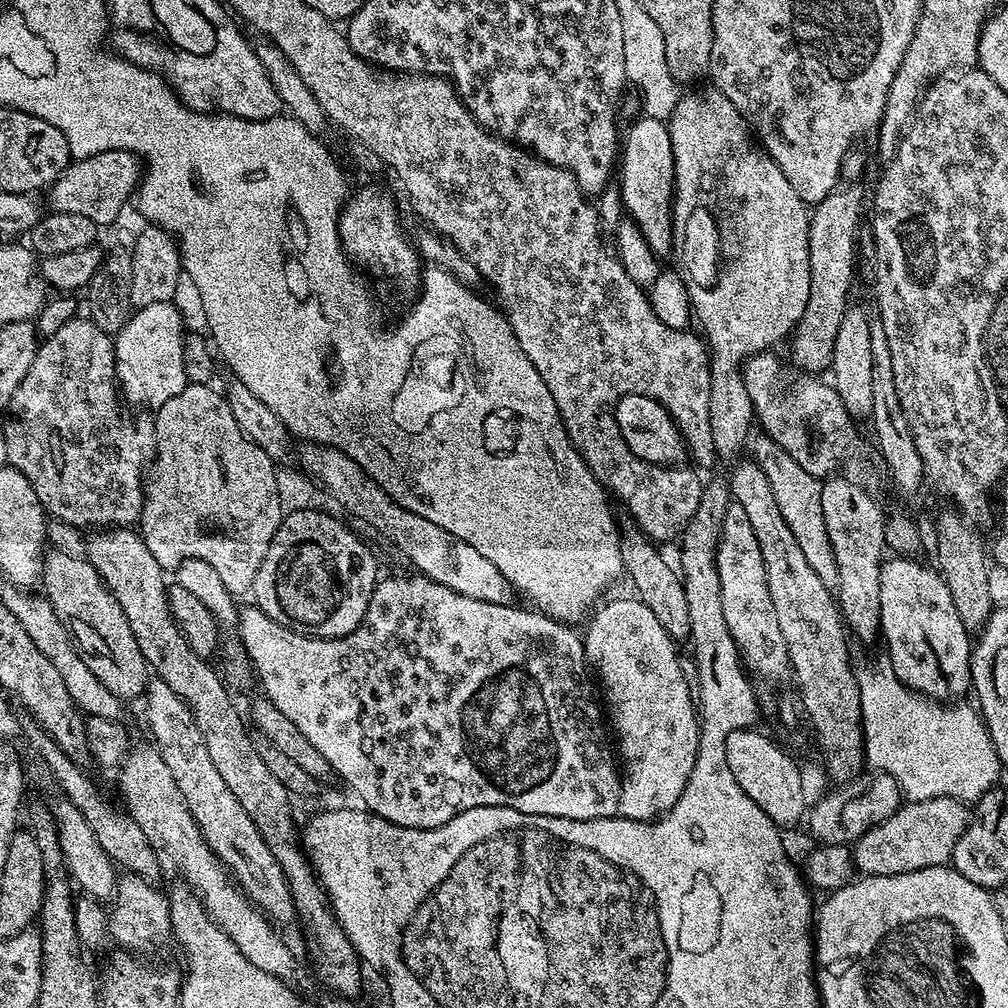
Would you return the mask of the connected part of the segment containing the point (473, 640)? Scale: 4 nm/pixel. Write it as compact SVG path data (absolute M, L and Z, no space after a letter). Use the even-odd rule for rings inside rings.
M411 575L392 576L389 580L377 579L364 623L345 636L303 636L300 632L274 622L260 608L241 607L238 612L238 635L252 663L255 679L260 679L264 687L263 695L302 730L303 737L326 758L331 771L336 776L340 775L360 795L359 803L367 811L375 812L391 824L403 828L437 828L450 822L450 818L475 808L513 808L522 814L571 820L597 820L617 815L620 810L622 776L618 771L613 745L612 748L608 745L610 732L601 705L600 708L596 705L596 696L588 681L590 665L584 659L581 633L576 633L572 629L575 627L554 620L543 611L531 607L516 608L512 604L478 602L478 598L466 598L430 578Z

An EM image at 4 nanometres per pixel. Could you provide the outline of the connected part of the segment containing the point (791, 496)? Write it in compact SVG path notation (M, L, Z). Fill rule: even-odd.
M763 434L756 435L750 440L750 452L752 448L750 456L769 479L782 518L789 524L802 548L802 553L806 554L806 560L817 572L817 576L827 582L835 581L837 579L835 556L827 538L826 526L823 525L821 481L815 476L806 474L806 470L802 470L802 466L798 466L798 462L794 462L794 458L790 458L790 454L786 454L786 450L778 446L778 442Z

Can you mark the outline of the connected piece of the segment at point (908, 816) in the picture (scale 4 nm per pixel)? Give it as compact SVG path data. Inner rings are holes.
M949 796L907 801L895 814L872 827L853 845L855 867L863 875L897 876L915 869L943 867L952 858L958 838L971 820L969 807Z

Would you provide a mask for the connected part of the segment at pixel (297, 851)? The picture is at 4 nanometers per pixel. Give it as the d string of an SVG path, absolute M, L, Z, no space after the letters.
M131 527L126 528L106 528L96 530L91 533L92 536L84 544L83 555L98 570L102 582L114 594L118 606L122 606L122 614L126 614L126 622L130 622L130 630L134 630L134 638L138 642L138 650L142 650L144 660L153 673L161 676L163 687L169 688L172 693L179 698L187 708L192 711L194 722L198 722L198 730L202 730L202 738L206 742L206 750L210 750L210 759L214 761L214 767L218 769L218 774L222 774L222 782L230 786L230 794L242 802L242 810L258 826L258 834L266 842L270 854L282 868L282 874L286 874L286 882L290 886L292 901L296 907L297 917L302 921L304 919L304 928L308 931L308 936L312 939L312 944L316 947L316 953L312 960L316 963L316 972L320 975L320 980L329 988L329 993L335 994L340 998L356 998L360 995L360 968L362 961L356 954L354 941L346 934L346 930L340 924L340 919L335 914L331 900L328 898L328 892L320 882L320 877L316 874L316 869L312 867L309 853L302 847L302 836L296 832L296 820L292 817L293 797L270 774L270 769L266 767L266 762L258 758L258 750L254 750L252 737L246 726L245 717L240 717L240 712L236 709L236 704L232 701L229 685L218 675L217 669L208 665L209 661L205 657L194 654L190 642L182 634L182 630L176 625L176 620L172 616L172 607L168 604L169 585L164 584L165 569L154 562L154 556L150 550L146 550L146 542L139 534L139 531Z

